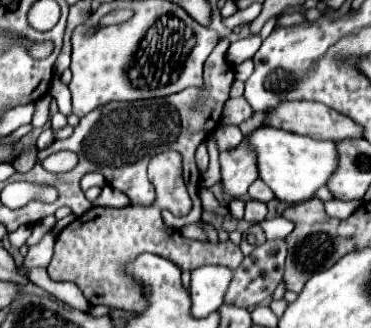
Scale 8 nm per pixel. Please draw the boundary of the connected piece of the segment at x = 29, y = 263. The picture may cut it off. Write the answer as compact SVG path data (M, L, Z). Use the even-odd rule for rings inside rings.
M49 232L43 236L43 240L35 246L29 246L27 250L27 256L25 256L25 264L21 268L21 274L27 276L27 268L33 268L33 266L47 266L51 262L51 256L53 256L53 244L55 244L55 238L57 238L59 232Z

